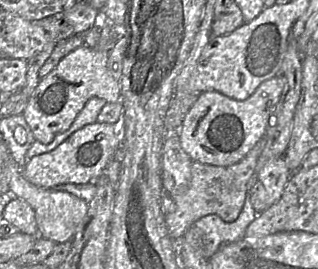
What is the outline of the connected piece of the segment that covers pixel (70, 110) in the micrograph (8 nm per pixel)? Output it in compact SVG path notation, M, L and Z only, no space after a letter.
M107 17L100 30L102 49L81 46L71 51L48 76L40 80L31 93L22 115L37 141L43 144L51 143L57 134L66 131L72 125L85 104L94 97L107 102L120 102L119 81L109 73L109 51L103 50L112 38L116 38L116 31L112 30Z

